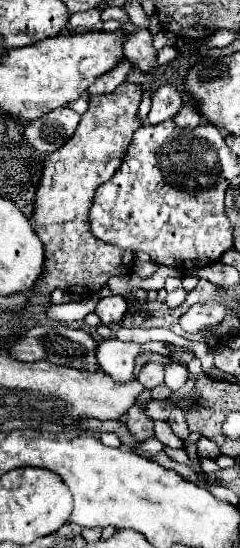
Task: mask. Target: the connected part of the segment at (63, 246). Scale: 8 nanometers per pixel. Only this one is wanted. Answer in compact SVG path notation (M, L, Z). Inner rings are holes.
M121 83L113 93L89 95L89 109L81 115L81 121L73 137L61 149L57 149L55 153L49 153L47 159L43 161L41 181L37 185L35 203L33 203L31 225L45 247L45 269L39 281L31 289L23 291L25 295L51 295L55 289L61 289L65 293L77 293L87 297L91 293L99 293L111 277L129 275L129 267L123 263L125 251L115 245L107 245L103 241L93 239L89 229L85 229L85 225L87 225L87 213L89 213L89 205L95 189L101 183L109 181L109 177L113 177L113 173L119 169L133 133L141 127L137 119L141 97L143 97L143 89L141 85L135 85L135 83Z

